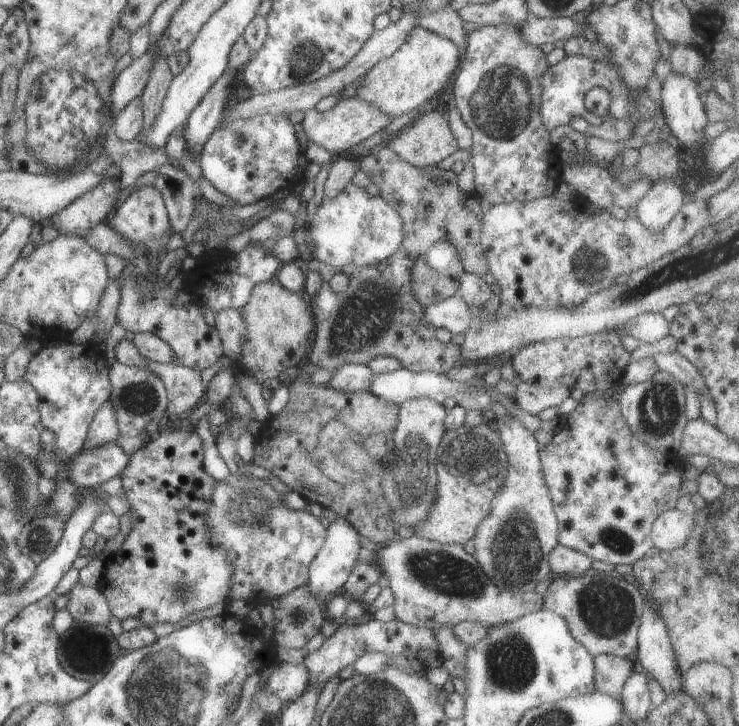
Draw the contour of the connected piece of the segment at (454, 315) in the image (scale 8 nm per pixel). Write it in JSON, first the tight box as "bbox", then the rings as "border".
{"bbox":[421,296,471,334],"border":[[[453,296],[423,307],[421,320],[434,329],[443,327],[451,334],[465,332],[471,322],[471,308],[459,298]]]}

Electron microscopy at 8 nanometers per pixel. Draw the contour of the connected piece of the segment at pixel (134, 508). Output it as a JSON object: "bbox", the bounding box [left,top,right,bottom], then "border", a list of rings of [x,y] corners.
{"bbox":[101,429,230,625],"border":[[[183,429],[174,430],[167,433],[159,433],[153,435],[151,438],[147,438],[142,448],[139,448],[134,454],[130,456],[129,463],[124,469],[124,472],[120,475],[121,485],[123,485],[123,491],[127,498],[130,510],[133,512],[134,522],[132,530],[127,533],[127,538],[123,540],[121,548],[110,556],[109,563],[105,566],[104,575],[101,578],[103,586],[101,586],[101,595],[105,598],[108,605],[110,614],[112,617],[117,618],[118,621],[122,621],[127,618],[138,618],[144,625],[165,623],[174,624],[180,619],[184,618],[187,614],[199,611],[207,608],[214,603],[225,603],[226,593],[230,586],[230,565],[224,558],[224,553],[220,549],[215,549],[210,546],[208,540],[208,531],[204,526],[204,517],[206,514],[206,508],[210,502],[210,495],[212,492],[213,484],[215,480],[207,476],[202,470],[202,445],[199,440],[199,436],[194,430]]]}

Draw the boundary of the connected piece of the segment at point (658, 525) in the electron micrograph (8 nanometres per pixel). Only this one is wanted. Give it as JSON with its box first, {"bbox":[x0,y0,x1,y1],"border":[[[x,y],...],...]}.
{"bbox":[650,509,696,553],"border":[[[676,509],[661,512],[650,529],[653,549],[671,553],[683,546],[694,529],[695,517],[696,513],[685,513]]]}

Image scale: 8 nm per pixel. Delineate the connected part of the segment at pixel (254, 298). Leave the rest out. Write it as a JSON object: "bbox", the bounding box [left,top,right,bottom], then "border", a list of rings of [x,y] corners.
{"bbox":[238,278,314,384],"border":[[[273,278],[265,280],[253,286],[249,300],[238,311],[245,322],[245,342],[241,344],[239,362],[255,382],[261,384],[269,378],[277,378],[281,370],[297,366],[307,355],[308,335],[313,332],[314,320],[296,292],[285,290]]]}

